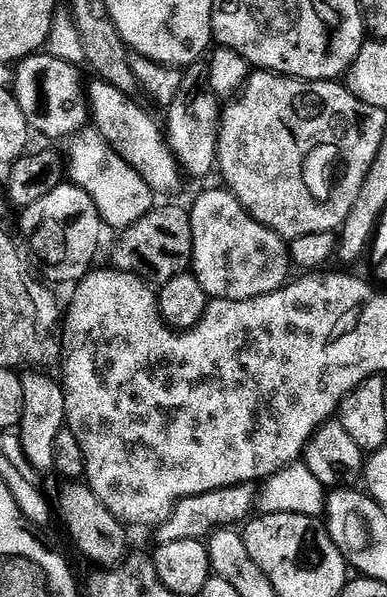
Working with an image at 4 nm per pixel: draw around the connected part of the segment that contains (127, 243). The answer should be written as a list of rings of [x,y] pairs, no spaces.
[[[156,205],[141,220],[127,227],[118,235],[119,243],[115,246],[111,258],[114,269],[123,270],[126,274],[136,274],[140,278],[151,284],[164,284],[178,274],[184,273],[191,266],[193,256],[193,228],[191,227],[191,216],[186,209],[179,206],[159,206]]]

